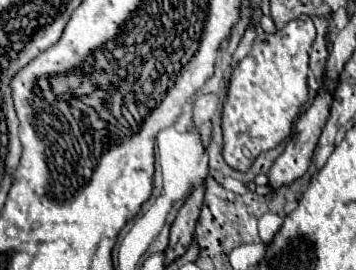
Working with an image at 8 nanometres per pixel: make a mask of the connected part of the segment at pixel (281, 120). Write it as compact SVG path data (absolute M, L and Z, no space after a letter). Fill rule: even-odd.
M297 17L275 35L257 35L249 55L233 69L221 113L223 159L231 169L249 171L259 153L277 147L285 137L289 137L293 119L309 97L307 73L313 39L315 27L311 17Z

